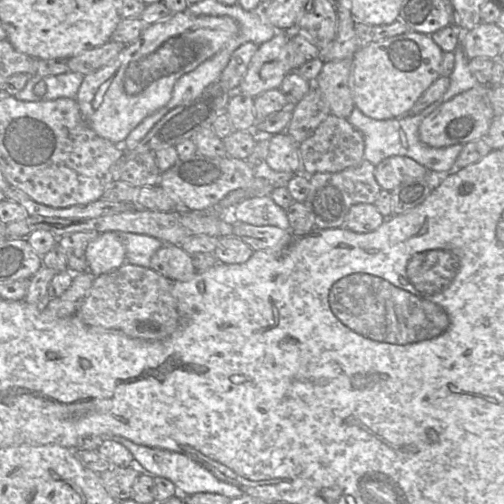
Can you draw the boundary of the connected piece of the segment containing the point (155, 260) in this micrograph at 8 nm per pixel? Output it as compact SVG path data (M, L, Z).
M165 244L153 254L149 268L172 281L189 281L197 274L191 256L172 244Z

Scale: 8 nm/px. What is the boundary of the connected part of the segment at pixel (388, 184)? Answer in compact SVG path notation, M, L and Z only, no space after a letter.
M391 156L375 166L375 179L384 190L395 187L411 178L429 177L429 170L407 156Z

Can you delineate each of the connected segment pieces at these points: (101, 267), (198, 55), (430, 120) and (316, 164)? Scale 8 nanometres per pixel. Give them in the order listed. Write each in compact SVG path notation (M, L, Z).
M109 231L100 233L86 247L87 271L95 277L119 268L126 262L126 250L120 233Z
M187 10L172 13L167 19L150 25L141 36L127 46L109 64L85 75L76 101L87 125L100 137L122 145L127 136L146 117L164 107L171 99L175 82L184 74L196 69L219 52L238 34L239 25L230 16L195 16Z
M477 84L444 102L427 115L419 125L419 138L429 147L442 148L466 144L487 135L495 115L488 98L488 85Z
M330 114L319 124L314 133L299 144L301 171L306 175L314 173L336 173L358 165L364 159L364 137L362 133L344 118Z

